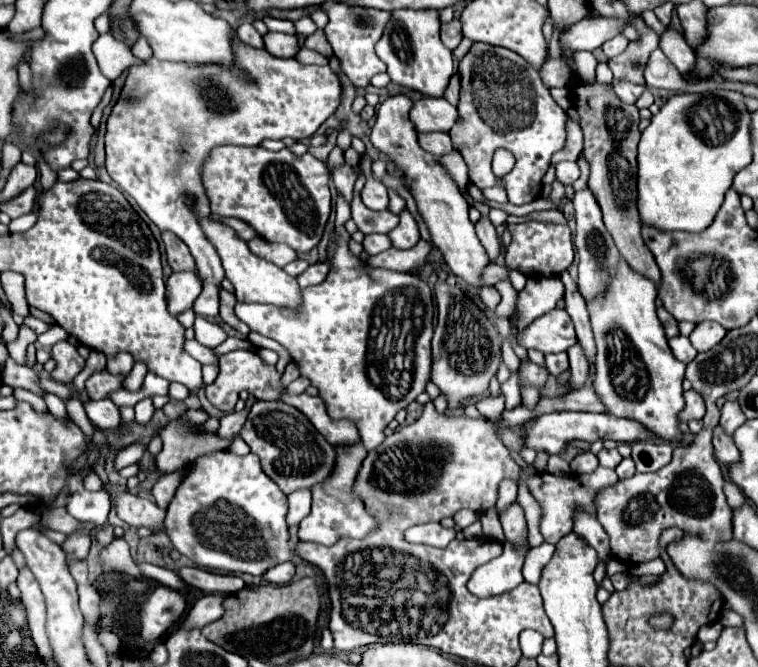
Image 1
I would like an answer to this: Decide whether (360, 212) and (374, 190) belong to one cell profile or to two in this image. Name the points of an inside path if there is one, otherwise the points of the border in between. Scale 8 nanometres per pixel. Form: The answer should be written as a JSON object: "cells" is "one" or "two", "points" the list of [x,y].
{"cells":"two","points":[[363,171],[364,175],[366,176],[366,185],[364,185],[361,194],[364,205],[366,205],[368,209],[373,209],[374,211],[387,210]]}

